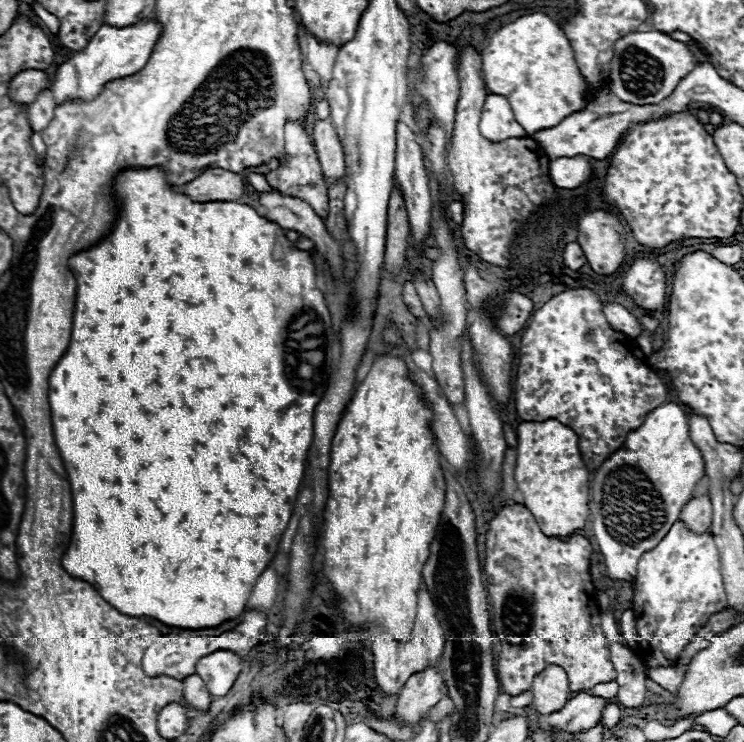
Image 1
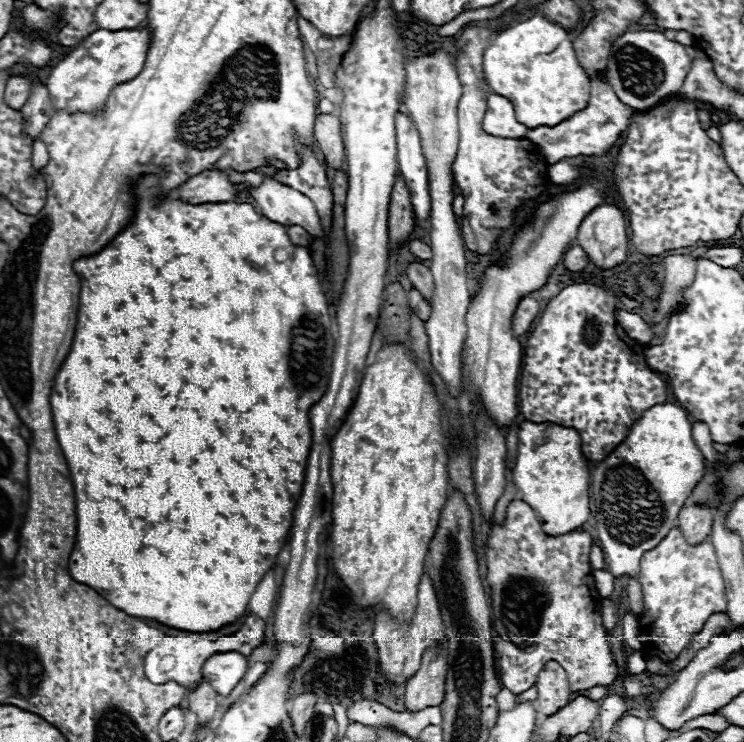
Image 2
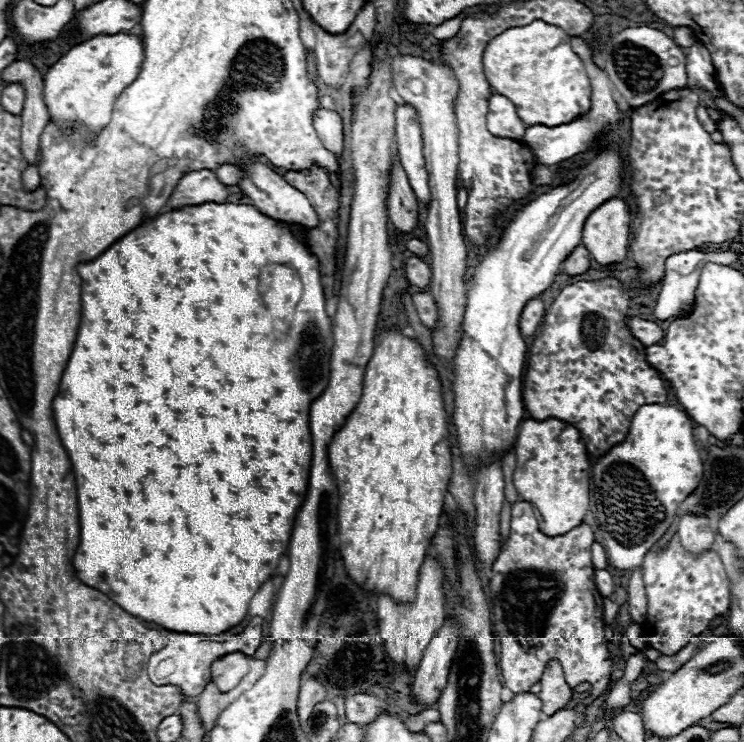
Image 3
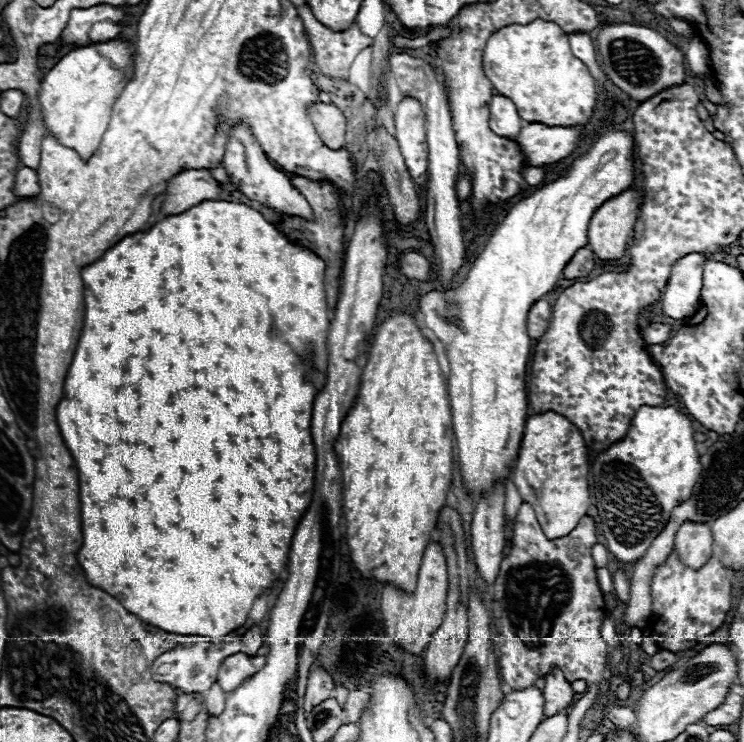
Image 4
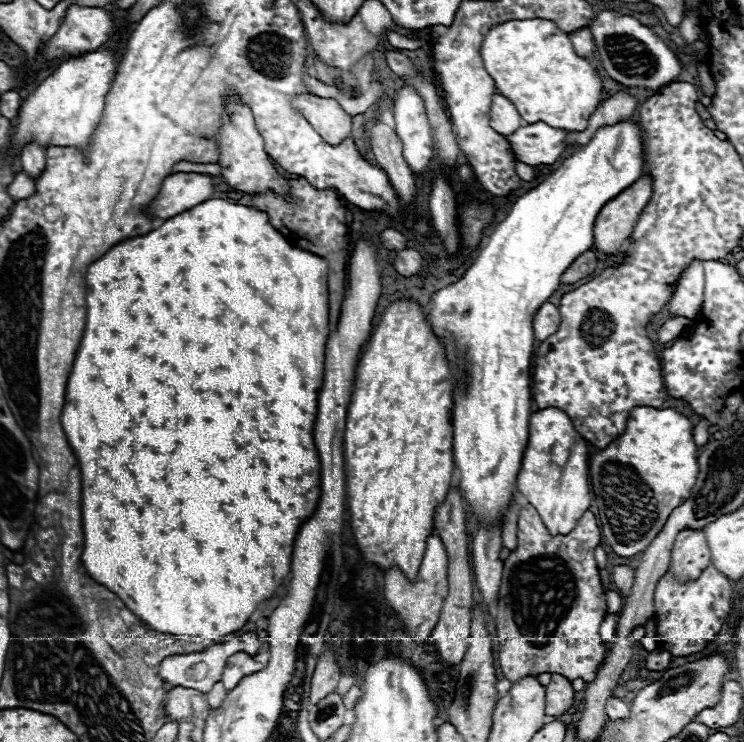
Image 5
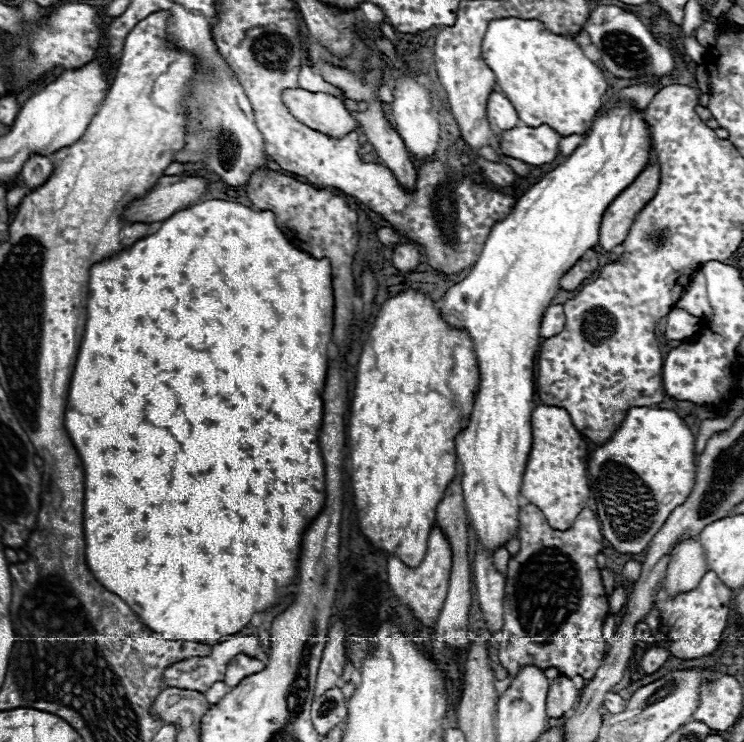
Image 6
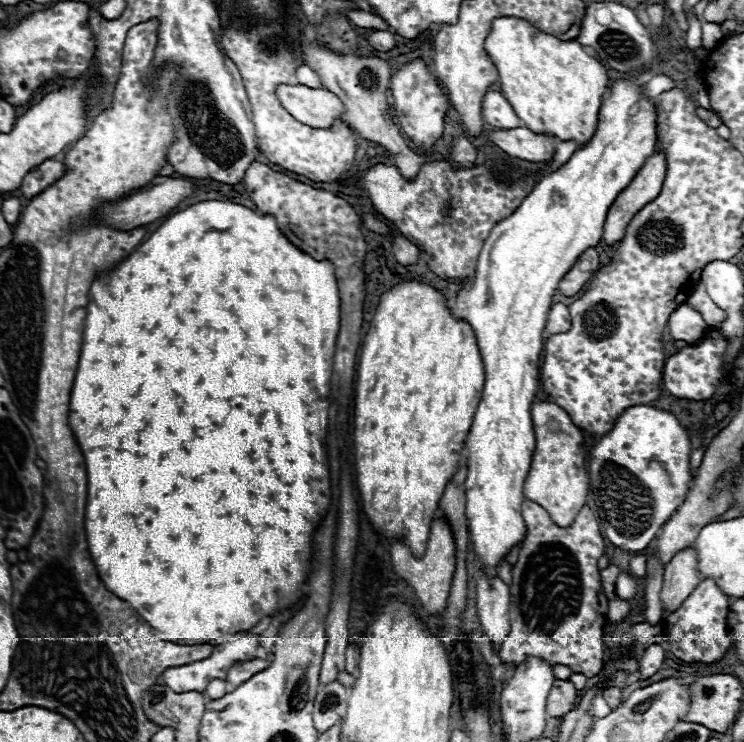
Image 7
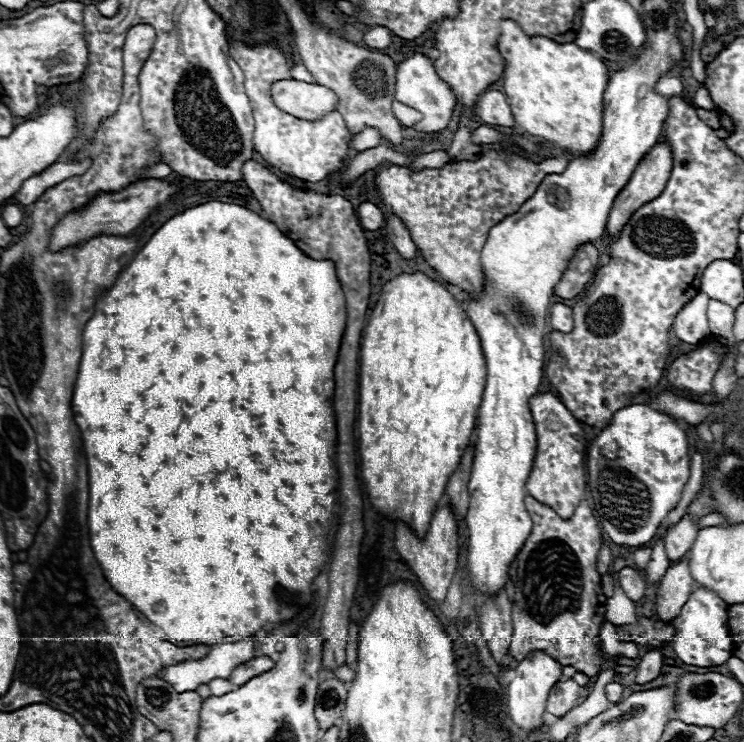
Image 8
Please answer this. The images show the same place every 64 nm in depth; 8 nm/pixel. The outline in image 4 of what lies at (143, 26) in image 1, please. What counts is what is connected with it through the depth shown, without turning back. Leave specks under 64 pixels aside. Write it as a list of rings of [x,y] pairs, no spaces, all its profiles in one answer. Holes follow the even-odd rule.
[[[108,40],[108,42],[98,42],[98,44],[90,44],[90,46],[80,46],[70,50],[42,80],[40,86],[40,104],[42,104],[42,118],[44,118],[44,126],[48,132],[54,134],[54,138],[64,144],[74,148],[82,158],[88,158],[100,144],[100,138],[108,126],[110,120],[110,112],[112,112],[112,104],[116,100],[116,96],[120,96],[120,92],[124,90],[124,84],[132,78],[134,72],[134,46],[130,42],[124,40]]]

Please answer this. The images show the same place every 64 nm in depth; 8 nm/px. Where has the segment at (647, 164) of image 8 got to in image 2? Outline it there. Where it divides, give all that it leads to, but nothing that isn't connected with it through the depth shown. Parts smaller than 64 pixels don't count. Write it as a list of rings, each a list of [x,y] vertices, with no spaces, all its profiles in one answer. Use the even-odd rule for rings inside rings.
[[[604,204],[594,208],[578,226],[578,244],[590,262],[602,270],[610,270],[626,260],[626,222],[620,208]]]

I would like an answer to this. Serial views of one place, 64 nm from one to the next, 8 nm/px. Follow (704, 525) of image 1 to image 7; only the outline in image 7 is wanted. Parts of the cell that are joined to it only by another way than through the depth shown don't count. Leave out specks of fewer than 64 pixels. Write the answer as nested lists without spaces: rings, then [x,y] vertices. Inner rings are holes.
[[[688,546],[680,550],[664,568],[664,582],[660,592],[664,608],[676,610],[700,584],[700,580],[702,576],[698,572],[698,552],[694,546]]]

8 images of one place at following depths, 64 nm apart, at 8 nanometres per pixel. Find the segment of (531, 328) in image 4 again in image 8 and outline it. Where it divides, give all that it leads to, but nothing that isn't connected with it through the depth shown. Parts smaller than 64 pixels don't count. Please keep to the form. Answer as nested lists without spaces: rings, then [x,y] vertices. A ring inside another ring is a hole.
[[[554,304],[554,306],[550,308],[548,324],[550,324],[552,330],[558,330],[558,332],[572,332],[572,328],[574,328],[572,308],[570,308],[570,306],[564,306],[564,304]]]

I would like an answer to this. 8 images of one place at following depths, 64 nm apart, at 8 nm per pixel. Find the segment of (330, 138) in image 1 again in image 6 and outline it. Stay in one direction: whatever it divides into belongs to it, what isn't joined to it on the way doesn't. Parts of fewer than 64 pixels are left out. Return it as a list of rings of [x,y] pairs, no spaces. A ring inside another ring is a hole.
[[[296,88],[286,90],[282,94],[282,100],[300,122],[312,130],[324,132],[326,136],[340,138],[356,128],[354,116],[336,96]]]

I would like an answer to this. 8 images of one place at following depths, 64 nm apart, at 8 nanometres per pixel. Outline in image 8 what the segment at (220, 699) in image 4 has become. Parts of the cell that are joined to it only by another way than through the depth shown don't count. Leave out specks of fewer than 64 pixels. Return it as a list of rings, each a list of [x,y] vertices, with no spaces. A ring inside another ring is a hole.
[[[222,678],[212,680],[212,682],[208,684],[208,688],[210,688],[210,694],[212,694],[212,696],[224,696],[224,694],[228,694],[228,692],[234,692],[234,690],[236,690],[236,686],[234,686],[232,682],[222,680]]]

